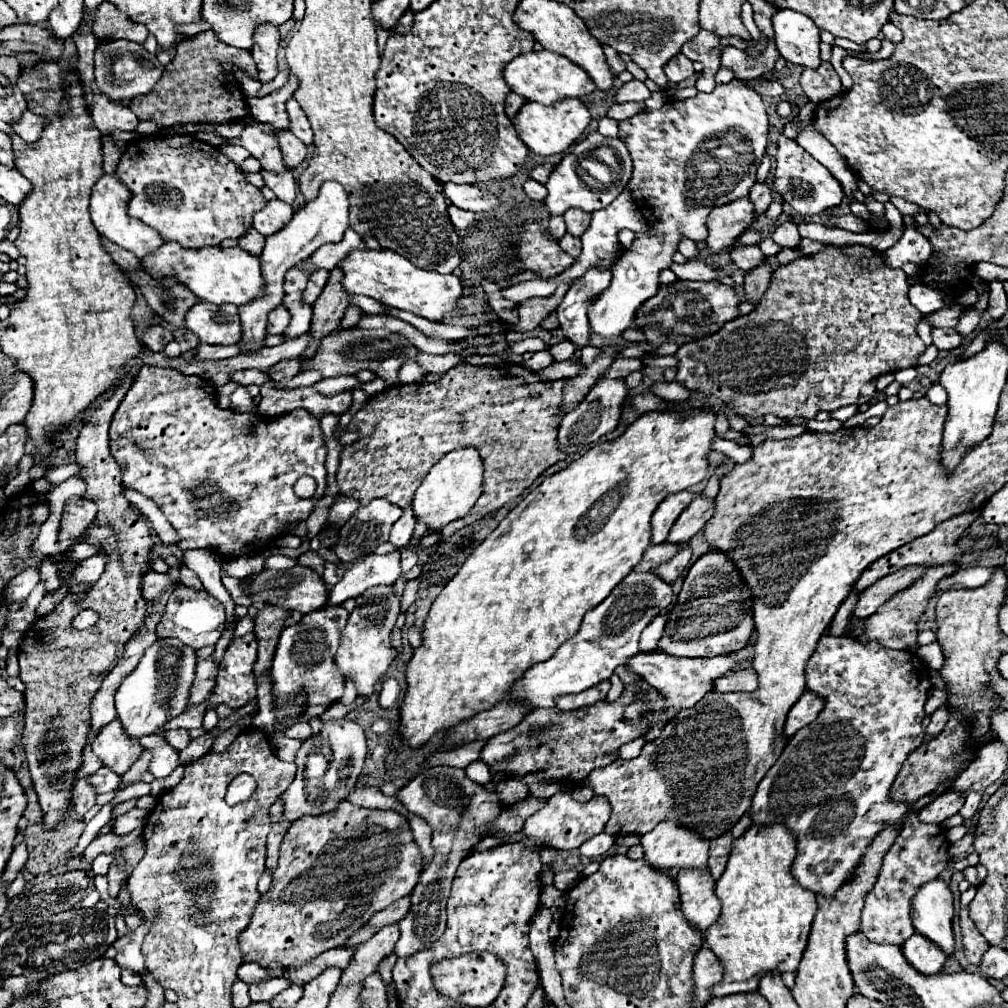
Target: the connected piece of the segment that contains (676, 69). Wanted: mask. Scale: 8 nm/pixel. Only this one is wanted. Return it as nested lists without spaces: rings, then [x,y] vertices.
[[[678,54],[678,56],[674,56],[672,60],[666,62],[664,72],[668,76],[668,82],[676,84],[676,82],[682,82],[682,80],[690,78],[694,74],[694,68],[692,68],[692,62],[684,54]]]

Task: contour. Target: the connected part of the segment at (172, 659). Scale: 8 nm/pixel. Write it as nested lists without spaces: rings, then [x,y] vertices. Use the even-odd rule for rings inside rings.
[[[158,638],[158,642],[146,650],[136,670],[128,674],[120,684],[116,692],[118,720],[132,740],[140,740],[148,734],[158,734],[166,722],[186,712],[190,686],[194,682],[196,654],[190,654],[188,650],[184,652],[182,648],[184,644],[174,638]]]

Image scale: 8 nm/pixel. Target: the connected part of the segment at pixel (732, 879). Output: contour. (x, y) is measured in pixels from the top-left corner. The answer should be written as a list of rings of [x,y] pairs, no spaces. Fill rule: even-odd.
[[[752,824],[740,838],[734,840],[730,860],[722,878],[716,882],[716,896],[722,900],[720,918],[706,930],[706,944],[724,966],[722,982],[712,986],[712,996],[728,996],[738,992],[756,992],[758,982],[766,972],[794,972],[802,960],[810,924],[816,914],[816,894],[802,888],[790,868],[796,858],[796,838],[782,824]]]

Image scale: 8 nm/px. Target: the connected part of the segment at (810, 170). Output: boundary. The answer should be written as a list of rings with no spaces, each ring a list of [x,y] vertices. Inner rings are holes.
[[[780,134],[780,138],[778,138],[774,188],[782,196],[782,200],[788,202],[802,216],[822,214],[824,210],[838,206],[844,198],[844,190],[842,190],[840,182],[830,174],[830,170],[824,168],[816,158],[812,158],[796,140],[786,138],[784,134]]]

